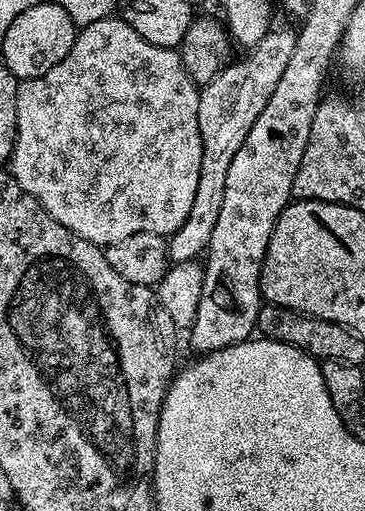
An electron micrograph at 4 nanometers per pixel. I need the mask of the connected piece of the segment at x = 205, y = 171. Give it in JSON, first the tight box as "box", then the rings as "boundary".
{"box":[168,26,296,263],"boundary":[[[277,26],[268,31],[258,45],[247,52],[245,59],[229,62],[224,70],[206,86],[200,88],[198,101],[198,129],[202,133],[202,173],[198,173],[198,193],[194,193],[194,205],[190,205],[190,217],[168,239],[168,257],[172,263],[190,263],[199,260],[207,252],[210,233],[218,221],[222,209],[222,196],[226,190],[226,172],[234,162],[242,141],[250,134],[258,113],[266,109],[270,93],[282,78],[282,72],[294,54],[296,31]]]}

